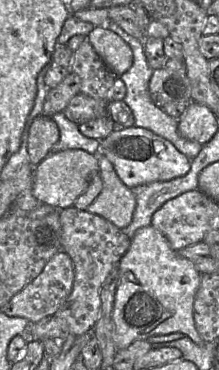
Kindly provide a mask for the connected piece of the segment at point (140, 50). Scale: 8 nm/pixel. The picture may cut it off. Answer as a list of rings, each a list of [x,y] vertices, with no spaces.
[[[111,19],[108,24],[102,24],[100,27],[108,29],[119,35],[132,49],[133,65],[119,78],[124,82],[126,86],[126,95],[123,100],[132,110],[134,116],[134,126],[148,129],[156,135],[159,135],[170,141],[181,153],[185,154],[189,159],[193,160],[200,153],[203,145],[182,137],[178,131],[178,120],[170,117],[163,108],[158,107],[150,96],[149,82],[154,70],[147,63],[145,57],[144,40],[132,37],[116,23],[112,22]]]

